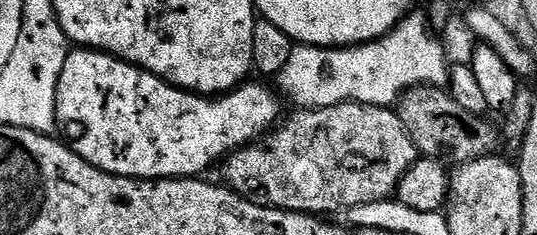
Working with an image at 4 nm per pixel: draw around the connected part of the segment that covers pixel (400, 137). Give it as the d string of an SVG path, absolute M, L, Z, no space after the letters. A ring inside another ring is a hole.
M351 102L327 108L294 110L294 113L288 116L261 140L238 149L225 161L225 183L253 204L283 208L286 212L342 214L348 208L391 199L398 191L400 178L404 178L407 170L420 159L418 147L406 133L404 122L400 122L393 107L381 108Z

